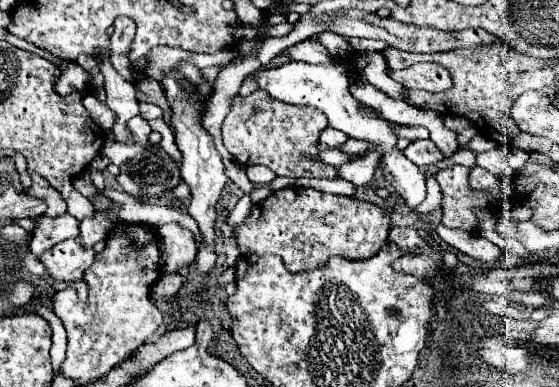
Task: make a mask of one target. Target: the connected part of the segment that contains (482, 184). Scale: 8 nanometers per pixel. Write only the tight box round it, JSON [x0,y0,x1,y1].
[469,166,503,198]

